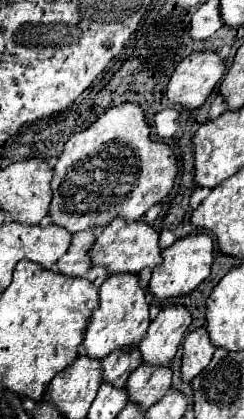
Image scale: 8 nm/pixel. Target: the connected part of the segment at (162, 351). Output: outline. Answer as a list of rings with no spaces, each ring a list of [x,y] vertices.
[[[169,305],[161,309],[157,319],[151,321],[145,339],[139,345],[141,359],[147,365],[169,365],[177,353],[177,347],[191,325],[191,315],[185,307]]]

